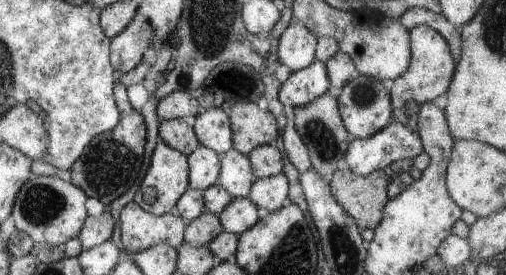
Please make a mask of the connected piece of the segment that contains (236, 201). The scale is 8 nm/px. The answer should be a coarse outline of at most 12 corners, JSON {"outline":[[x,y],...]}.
{"outline":[[249,197],[233,198],[218,216],[224,231],[239,236],[262,212]]}

